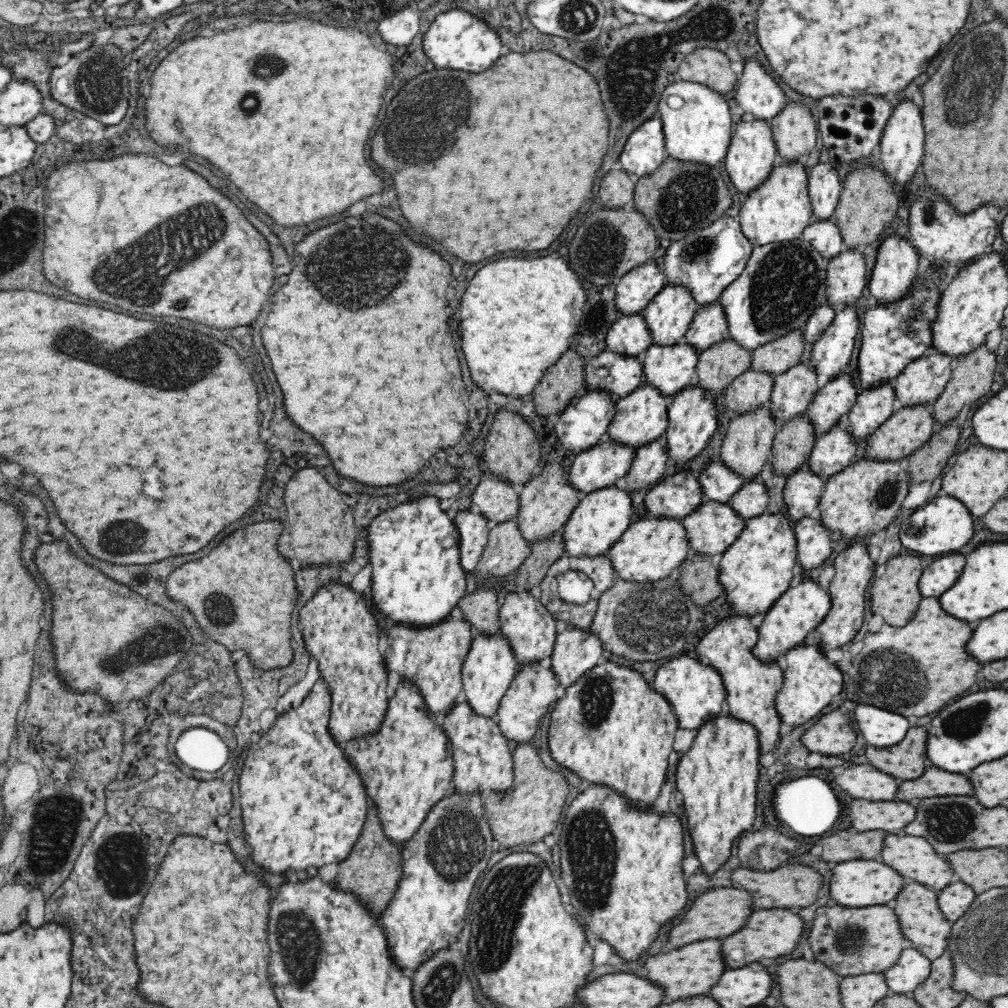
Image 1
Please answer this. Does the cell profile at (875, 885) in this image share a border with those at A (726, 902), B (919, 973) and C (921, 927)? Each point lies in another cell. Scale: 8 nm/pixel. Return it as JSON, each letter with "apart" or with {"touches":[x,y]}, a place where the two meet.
{"A":"apart","B":"apart","C":{"touches":[898,893]}}

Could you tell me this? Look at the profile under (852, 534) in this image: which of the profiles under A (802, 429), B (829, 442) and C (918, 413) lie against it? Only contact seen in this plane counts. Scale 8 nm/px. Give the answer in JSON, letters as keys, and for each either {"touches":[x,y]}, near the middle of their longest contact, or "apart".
{"A":"apart","B":{"touches":[839,471]},"C":{"touches":[883,460]}}

